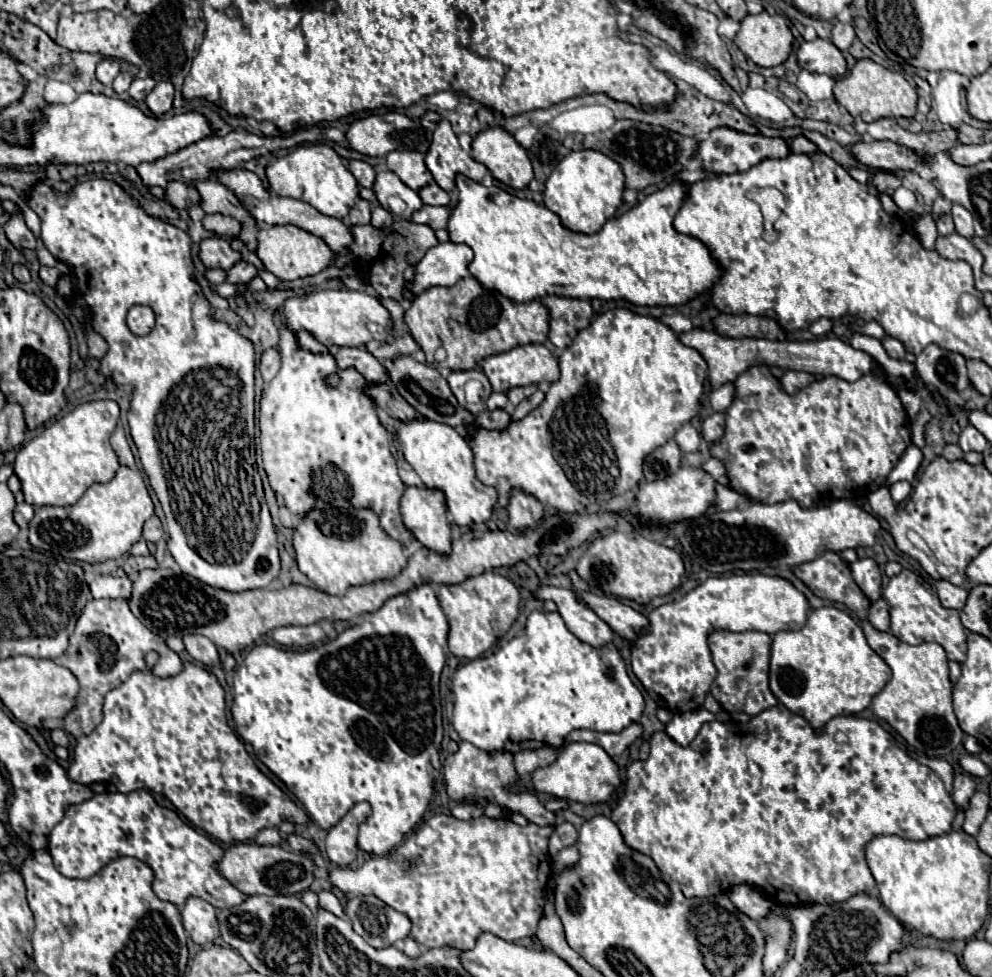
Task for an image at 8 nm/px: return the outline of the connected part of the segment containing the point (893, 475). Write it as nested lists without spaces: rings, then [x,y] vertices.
[[[909,445],[907,451],[903,453],[903,457],[899,459],[897,467],[889,473],[885,485],[889,487],[889,485],[893,485],[893,483],[897,483],[897,481],[913,481],[913,477],[917,475],[921,463],[923,463],[923,453],[921,453],[921,449],[915,447],[915,445]]]

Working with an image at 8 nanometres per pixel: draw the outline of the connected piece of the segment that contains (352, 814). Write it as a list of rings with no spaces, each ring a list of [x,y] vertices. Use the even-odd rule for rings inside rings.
[[[369,803],[356,804],[346,815],[327,831],[325,849],[329,859],[339,865],[347,867],[357,857],[357,837],[359,825],[371,814]]]

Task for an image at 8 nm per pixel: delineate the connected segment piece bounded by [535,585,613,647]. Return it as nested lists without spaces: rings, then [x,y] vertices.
[[[541,585],[535,591],[537,599],[553,599],[557,603],[557,609],[567,625],[567,629],[577,635],[581,641],[593,645],[593,647],[603,647],[613,639],[611,627],[597,617],[597,613],[587,607],[581,599],[577,601],[577,595],[571,589],[559,589],[559,587],[549,587]]]

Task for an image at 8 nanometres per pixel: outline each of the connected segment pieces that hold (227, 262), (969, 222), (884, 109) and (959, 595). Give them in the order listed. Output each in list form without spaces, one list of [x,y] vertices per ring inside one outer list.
[[[209,237],[201,243],[201,251],[199,257],[203,261],[205,267],[213,269],[213,267],[221,267],[221,269],[231,269],[231,265],[241,261],[241,253],[235,251],[231,247],[229,241],[221,239],[221,237]]]
[[[953,205],[951,207],[951,217],[953,217],[953,223],[955,223],[955,231],[967,239],[971,239],[975,233],[973,233],[973,217],[971,213],[961,207],[961,205]]]
[[[859,59],[845,77],[839,77],[833,87],[833,95],[839,105],[843,105],[853,117],[861,117],[865,123],[881,117],[913,117],[917,111],[917,91],[907,83],[907,79],[871,59]]]
[[[935,581],[935,589],[939,595],[939,601],[943,607],[947,609],[963,609],[965,601],[967,601],[967,591],[963,587],[957,587],[949,581]]]

